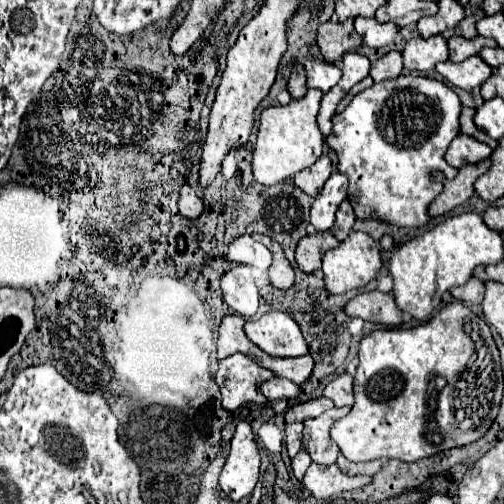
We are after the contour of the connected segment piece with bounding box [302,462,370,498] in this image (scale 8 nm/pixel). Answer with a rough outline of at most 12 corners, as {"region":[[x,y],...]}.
{"region":[[310,464],[302,484],[328,498],[366,486],[370,476],[348,476],[336,464]]}

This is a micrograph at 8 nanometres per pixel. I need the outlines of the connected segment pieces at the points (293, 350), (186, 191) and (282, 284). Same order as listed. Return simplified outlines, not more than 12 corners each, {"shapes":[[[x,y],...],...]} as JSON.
{"shapes":[[[286,312],[248,320],[244,332],[270,356],[304,356],[308,344]],[[188,184],[180,188],[178,208],[184,218],[204,212],[202,198]],[[278,242],[270,244],[270,282],[288,290],[294,284],[294,268]]]}

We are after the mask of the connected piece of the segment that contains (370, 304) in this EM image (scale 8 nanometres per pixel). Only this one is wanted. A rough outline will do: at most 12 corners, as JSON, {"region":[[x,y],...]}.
{"region":[[392,294],[354,296],[344,312],[366,322],[402,324]]}

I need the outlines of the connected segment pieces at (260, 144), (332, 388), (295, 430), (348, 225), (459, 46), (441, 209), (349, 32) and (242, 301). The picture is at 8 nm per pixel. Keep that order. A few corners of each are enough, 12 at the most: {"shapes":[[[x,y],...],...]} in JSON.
{"shapes":[[[322,92],[260,114],[252,172],[278,184],[322,156]],[[342,372],[326,384],[324,396],[352,406],[352,376]],[[302,422],[286,424],[286,448],[294,458],[302,448]],[[348,200],[338,206],[332,228],[338,240],[350,234],[354,208]],[[448,38],[450,60],[462,62],[482,48],[496,48],[492,38]],[[490,160],[462,166],[430,202],[432,218],[450,212],[474,194],[476,178]],[[352,20],[318,26],[318,46],[340,62],[362,44]],[[250,266],[222,276],[222,300],[238,316],[258,310],[258,288]]]}

